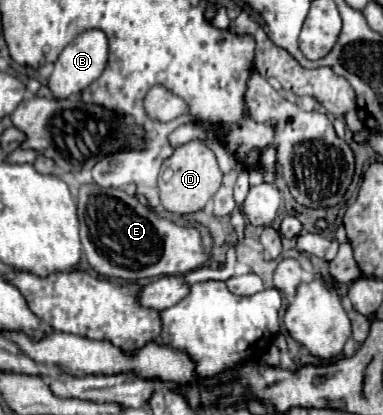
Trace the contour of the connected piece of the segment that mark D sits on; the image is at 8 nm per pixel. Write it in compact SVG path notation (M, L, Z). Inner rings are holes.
M190 140L174 148L172 156L164 160L158 176L162 206L168 212L176 212L176 214L190 214L190 212L202 210L206 202L216 194L220 184L222 184L222 172L218 168L216 156L202 140Z

